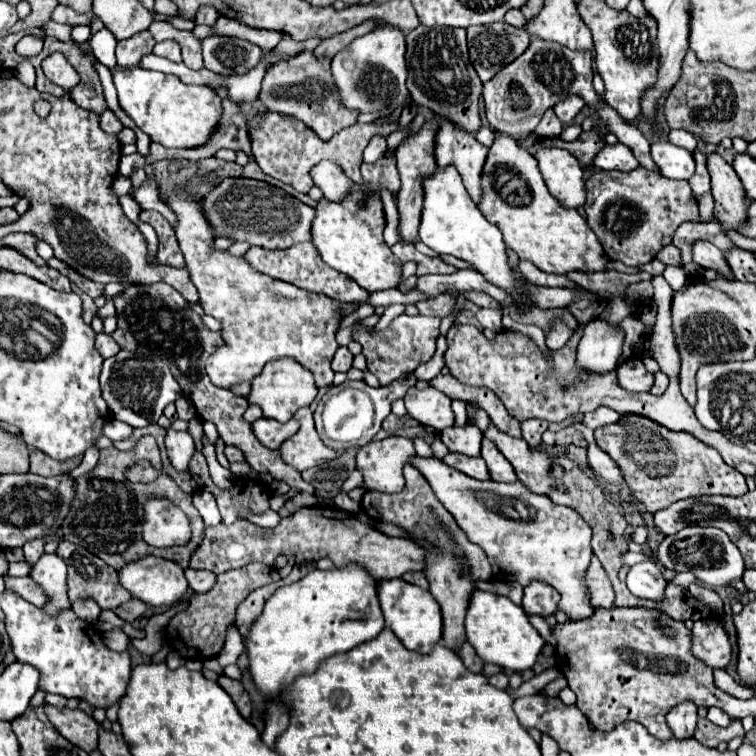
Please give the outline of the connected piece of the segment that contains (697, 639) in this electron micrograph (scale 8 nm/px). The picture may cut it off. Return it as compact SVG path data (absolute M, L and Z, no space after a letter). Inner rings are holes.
M714 618L694 622L690 652L706 666L714 670L726 670L732 660L732 646L728 642L724 626Z

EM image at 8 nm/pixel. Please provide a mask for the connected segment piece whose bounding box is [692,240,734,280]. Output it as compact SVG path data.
M698 240L694 242L694 262L702 268L710 268L714 272L718 272L720 276L724 276L726 280L732 280L732 270L728 268L728 262L722 254L722 250L718 250L712 242L706 240Z

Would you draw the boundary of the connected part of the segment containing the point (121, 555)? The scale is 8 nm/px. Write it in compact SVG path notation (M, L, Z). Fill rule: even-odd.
M144 434L136 446L128 452L120 452L116 448L104 448L100 450L98 464L94 466L92 472L76 478L76 496L72 500L72 512L68 512L68 520L62 524L62 534L66 540L80 544L88 548L92 554L102 558L106 564L114 566L116 570L122 568L124 564L144 558L144 556L160 556L160 558L170 558L178 562L182 568L190 566L190 556L192 552L200 546L200 540L204 538L204 522L198 514L198 510L192 504L192 494L186 494L180 490L180 486L164 472L162 460L160 460L160 450L154 440L154 436ZM138 460L150 460L152 466L160 472L160 476L150 482L150 484L132 484L124 478L124 470ZM148 496L166 496L174 504L178 504L190 518L190 528L192 528L192 538L186 546L182 548L152 548L146 542L142 542L140 528L142 528L142 504L146 502Z

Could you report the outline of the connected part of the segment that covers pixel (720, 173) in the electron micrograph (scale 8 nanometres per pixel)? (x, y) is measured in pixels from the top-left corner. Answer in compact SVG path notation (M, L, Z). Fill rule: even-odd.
M718 154L708 156L708 170L712 176L712 194L716 200L714 220L718 220L724 230L738 232L740 224L744 224L746 220L752 200L748 200L734 168Z

